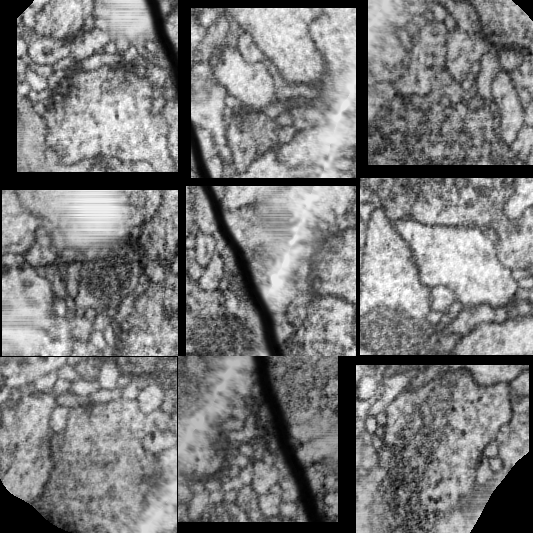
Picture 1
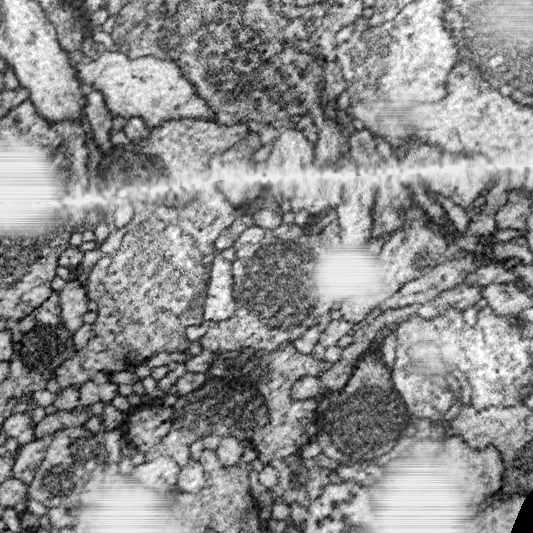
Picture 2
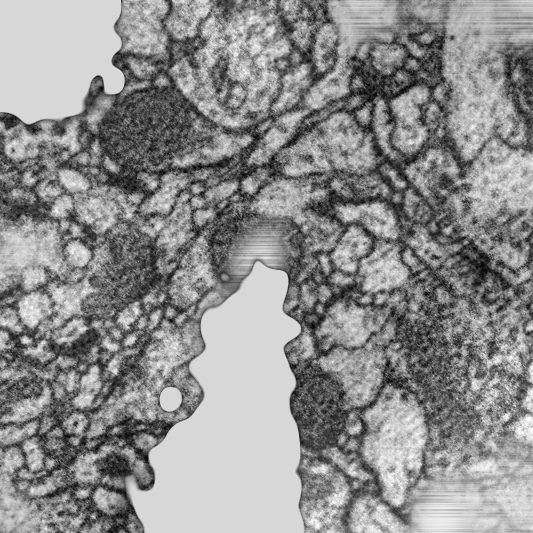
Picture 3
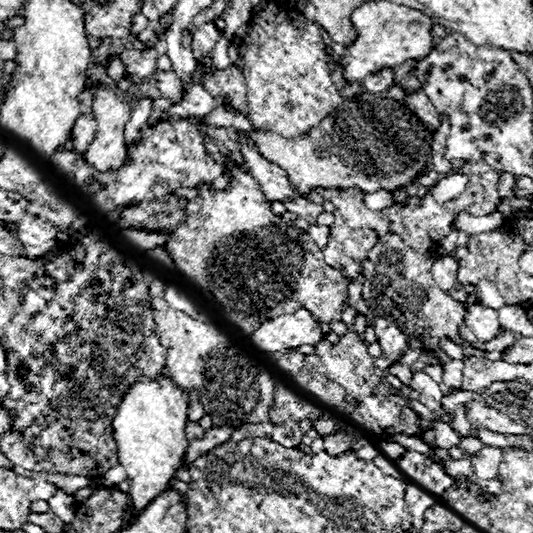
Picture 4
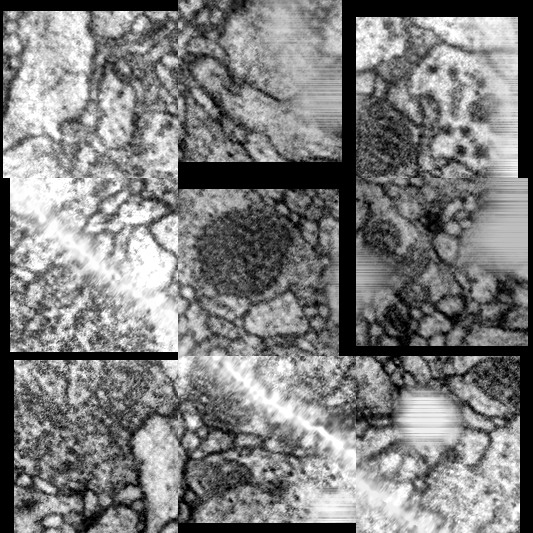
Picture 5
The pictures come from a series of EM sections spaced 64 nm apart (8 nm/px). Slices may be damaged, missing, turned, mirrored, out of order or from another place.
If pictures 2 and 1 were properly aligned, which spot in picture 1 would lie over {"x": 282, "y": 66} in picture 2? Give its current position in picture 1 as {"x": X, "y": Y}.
{"x": 417, "y": 130}

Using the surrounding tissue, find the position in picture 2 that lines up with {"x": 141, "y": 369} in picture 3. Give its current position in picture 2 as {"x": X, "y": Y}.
{"x": 138, "y": 351}

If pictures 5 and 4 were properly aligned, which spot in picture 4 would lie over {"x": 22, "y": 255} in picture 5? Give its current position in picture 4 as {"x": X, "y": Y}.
{"x": 23, "y": 228}

